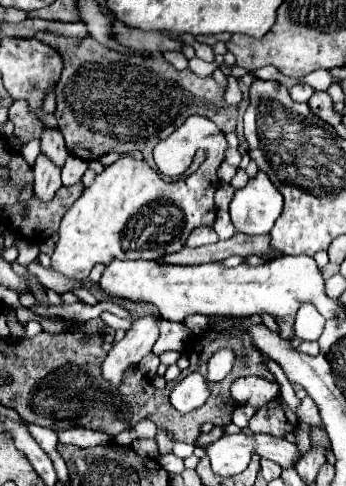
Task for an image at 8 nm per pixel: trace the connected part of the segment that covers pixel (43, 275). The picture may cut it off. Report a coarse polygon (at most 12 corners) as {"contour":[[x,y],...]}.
{"contour":[[40,264],[28,266],[28,272],[58,294],[72,292],[82,282],[44,270]]}

